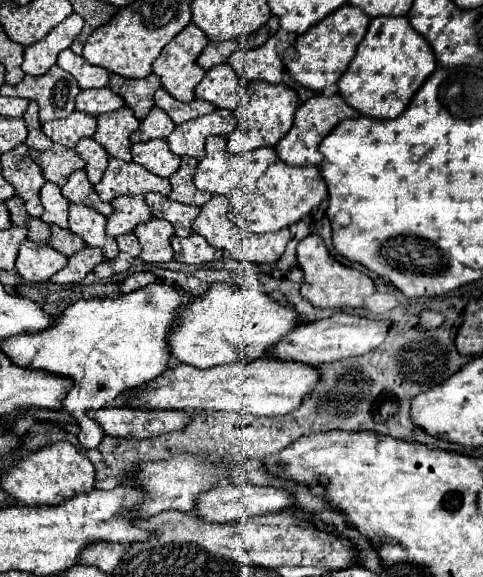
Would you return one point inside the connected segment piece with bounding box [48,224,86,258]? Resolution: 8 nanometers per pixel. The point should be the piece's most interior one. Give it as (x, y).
(66, 242)

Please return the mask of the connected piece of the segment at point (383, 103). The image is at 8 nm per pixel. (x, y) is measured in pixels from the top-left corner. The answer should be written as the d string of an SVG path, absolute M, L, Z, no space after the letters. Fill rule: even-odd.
M378 16L370 20L352 64L338 80L338 94L364 116L396 118L434 70L436 58L430 44L408 24L406 16Z

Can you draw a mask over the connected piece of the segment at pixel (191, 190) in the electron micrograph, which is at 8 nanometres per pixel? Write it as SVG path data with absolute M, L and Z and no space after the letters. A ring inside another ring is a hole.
M182 156L182 164L180 168L172 174L170 184L172 184L172 192L168 194L170 200L174 202L182 202L182 204L194 204L194 206L204 206L212 194L208 192L200 192L194 188L192 176L196 172L198 160L192 156Z

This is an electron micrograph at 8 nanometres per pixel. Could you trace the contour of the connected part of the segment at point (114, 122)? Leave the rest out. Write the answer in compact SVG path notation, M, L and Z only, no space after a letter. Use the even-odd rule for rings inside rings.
M122 106L116 112L100 114L96 134L92 136L98 144L106 148L106 152L124 162L132 162L130 154L130 134L138 128L138 120L128 106Z

